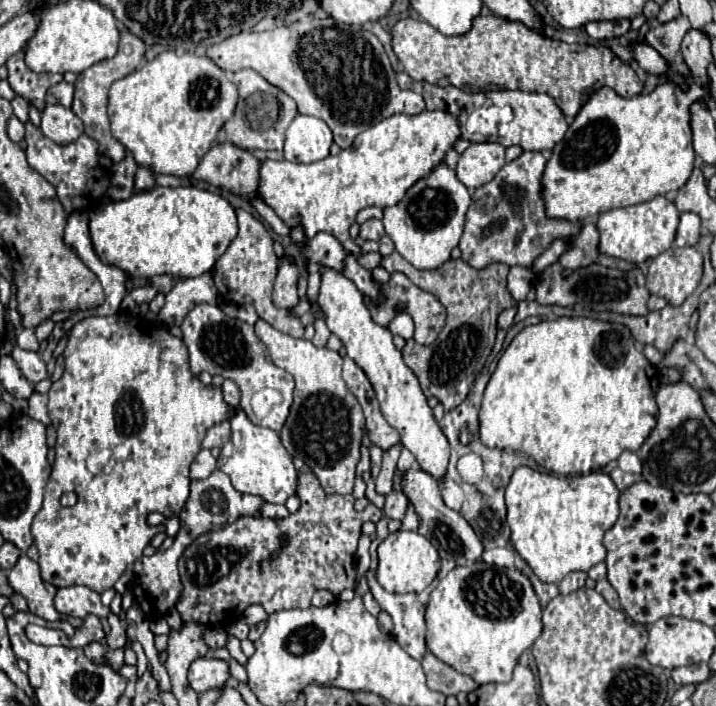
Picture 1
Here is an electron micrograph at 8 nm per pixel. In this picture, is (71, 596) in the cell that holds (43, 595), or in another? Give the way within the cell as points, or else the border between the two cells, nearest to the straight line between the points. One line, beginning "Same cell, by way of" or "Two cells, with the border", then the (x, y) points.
Two cells, with the border (57, 588), (56, 595), (54, 596), (55, 609), (59, 613), (62, 613), (63, 615), (70, 616), (70, 618)

